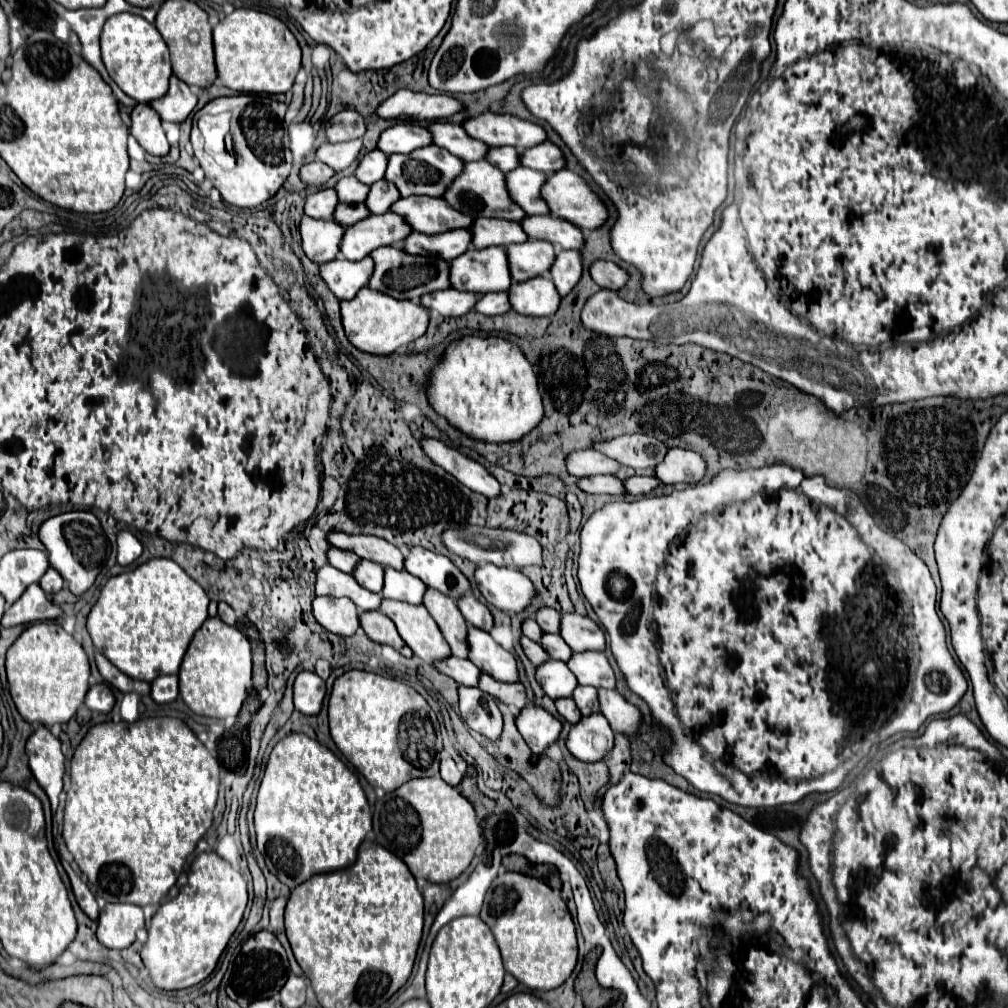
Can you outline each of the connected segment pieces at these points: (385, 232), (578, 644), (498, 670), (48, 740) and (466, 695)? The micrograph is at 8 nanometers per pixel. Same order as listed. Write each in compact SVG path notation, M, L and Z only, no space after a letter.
M397 214L367 216L365 220L345 228L341 240L341 256L347 260L361 260L381 246L401 246L409 234L409 226Z
M561 614L559 636L569 644L569 648L573 652L603 650L605 648L605 634L603 634L603 630L587 616Z
M475 626L467 628L467 644L469 644L469 660L485 674L493 676L501 682L517 680L517 664L511 652L501 648L489 632L479 630Z
M39 726L27 740L29 768L51 800L51 808L57 808L57 796L63 788L65 756L61 752L61 742L45 726Z
M459 686L459 708L461 718L471 730L491 740L499 738L503 720L495 698L473 686Z

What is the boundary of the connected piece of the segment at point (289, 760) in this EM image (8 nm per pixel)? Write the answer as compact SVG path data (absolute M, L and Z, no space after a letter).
M289 734L279 740L269 754L267 768L257 794L255 832L257 848L267 868L291 890L313 874L347 868L357 858L357 848L371 830L371 812L365 792L357 776L329 748L307 738L305 734Z

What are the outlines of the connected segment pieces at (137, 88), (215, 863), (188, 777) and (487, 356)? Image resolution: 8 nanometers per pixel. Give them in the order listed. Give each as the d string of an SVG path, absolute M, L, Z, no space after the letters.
M129 12L111 16L101 32L101 56L109 76L133 100L149 104L165 94L171 76L169 50L161 34L145 18Z
M215 852L199 854L189 868L187 884L151 918L149 940L141 950L151 982L161 990L181 990L205 980L215 970L221 952L239 926L245 904L247 882L239 870Z
M151 717L137 720L133 724L127 722L103 722L89 728L81 744L75 748L73 760L71 760L71 790L67 792L67 804L65 804L65 818L63 818L63 838L67 844L67 850L73 854L77 866L87 876L89 884L95 888L95 894L101 896L105 902L127 902L135 906L147 906L147 904L159 904L161 898L169 892L169 888L177 882L177 876L183 870L183 864L187 856L195 850L197 842L203 838L207 828L212 825L213 808L218 798L221 766L215 756L197 740L197 736L191 732L191 728L172 717Z
M465 338L449 344L429 384L431 406L471 438L507 442L523 438L543 418L537 376L523 352L501 338Z

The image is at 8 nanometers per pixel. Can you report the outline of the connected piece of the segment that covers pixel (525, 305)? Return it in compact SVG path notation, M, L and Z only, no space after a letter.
M545 276L515 282L507 294L511 308L517 314L525 316L551 316L561 302L561 296L557 294L553 282Z

